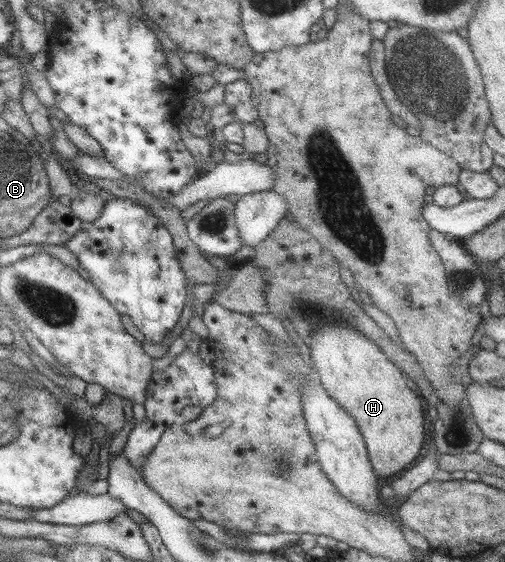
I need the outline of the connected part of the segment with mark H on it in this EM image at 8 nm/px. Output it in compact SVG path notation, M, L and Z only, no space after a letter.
M342 322L320 324L307 346L316 380L324 392L350 414L361 433L372 471L384 478L405 471L424 442L424 420L418 393L406 386L405 375L366 336Z

